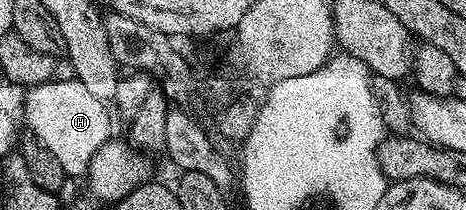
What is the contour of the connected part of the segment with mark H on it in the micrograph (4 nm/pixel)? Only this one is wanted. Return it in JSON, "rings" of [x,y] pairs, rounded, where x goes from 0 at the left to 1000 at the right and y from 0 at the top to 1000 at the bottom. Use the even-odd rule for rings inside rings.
{"rings":[[[127,367],[69,419],[56,467],[54,586],[58,605],[67,600],[64,638],[86,662],[135,795],[152,795],[152,843],[161,843],[161,795],[187,795],[161,776],[161,757],[191,757],[187,681],[204,700],[204,662],[234,662],[240,638],[230,519],[232,495],[191,443],[176,386],[163,367]],[[170,681],[178,681],[178,700],[170,700]],[[144,757],[152,757],[152,776],[144,776]]]}

